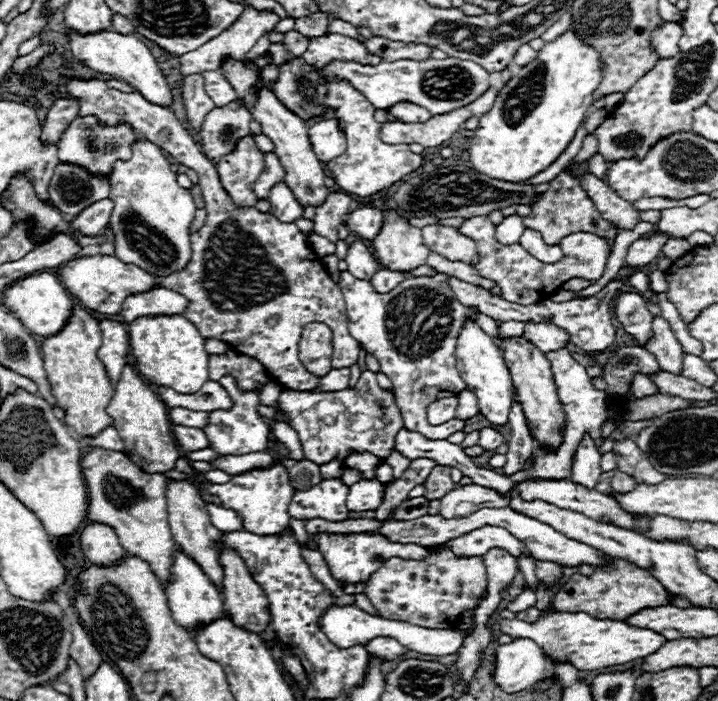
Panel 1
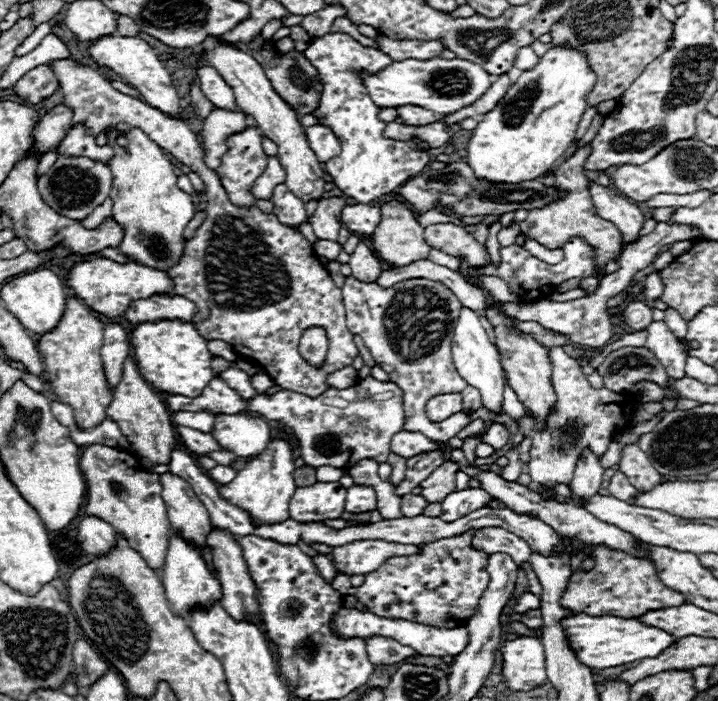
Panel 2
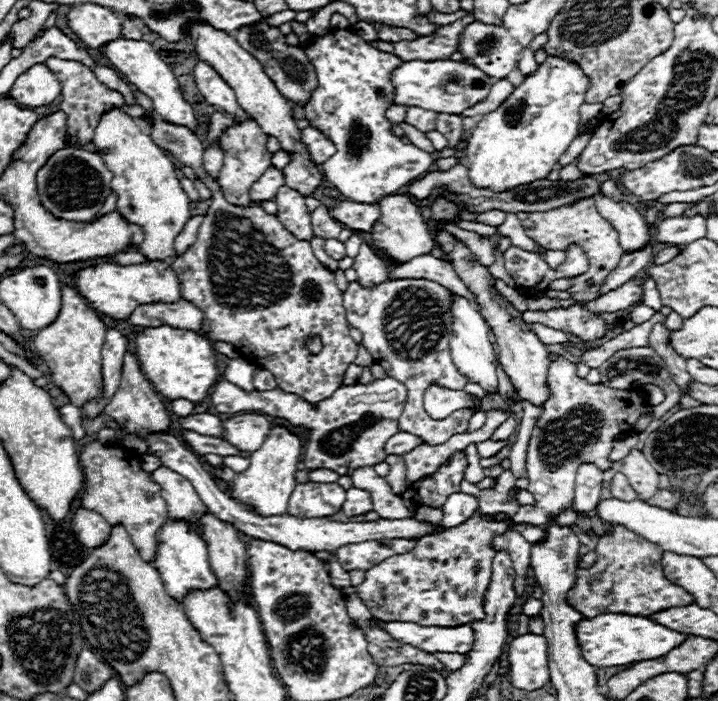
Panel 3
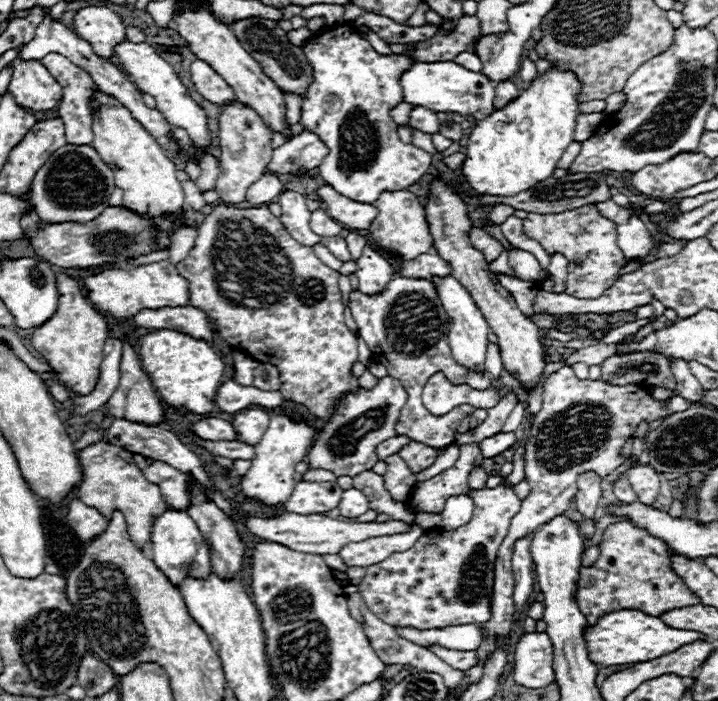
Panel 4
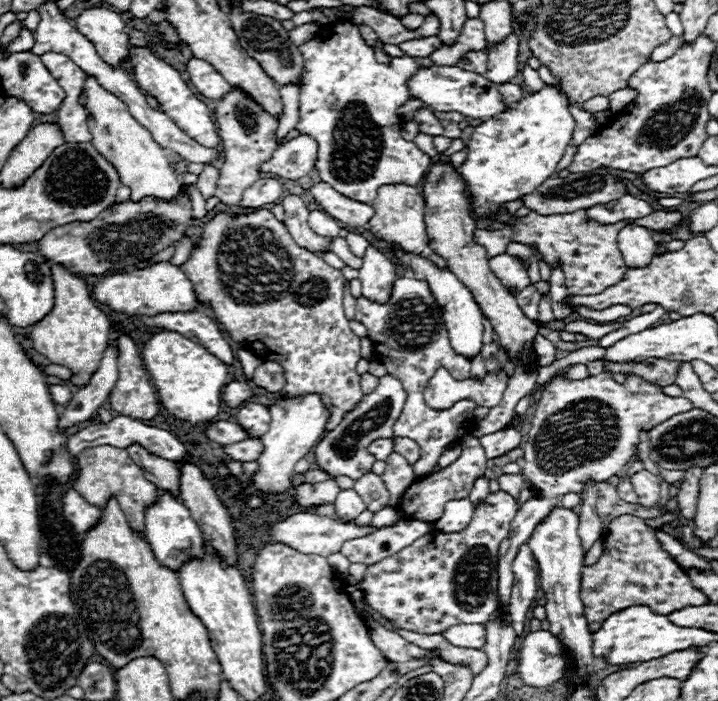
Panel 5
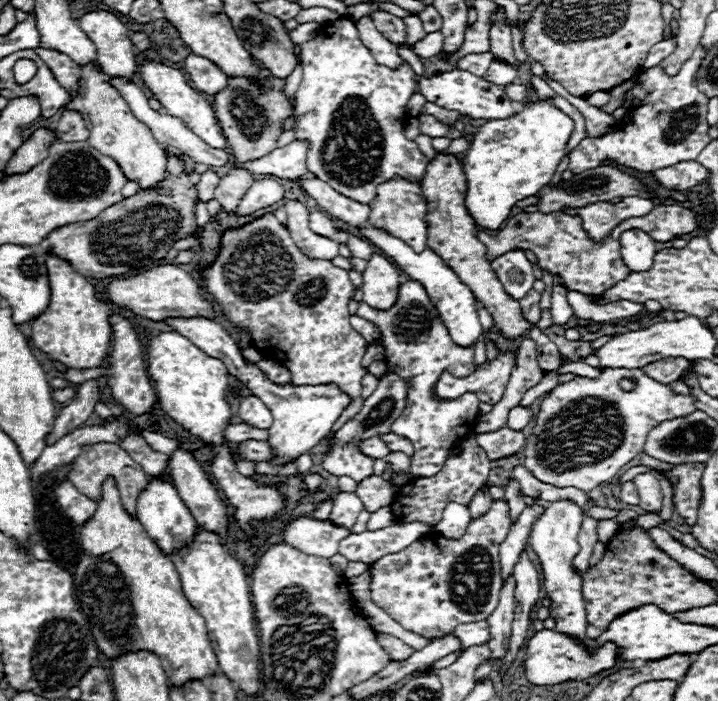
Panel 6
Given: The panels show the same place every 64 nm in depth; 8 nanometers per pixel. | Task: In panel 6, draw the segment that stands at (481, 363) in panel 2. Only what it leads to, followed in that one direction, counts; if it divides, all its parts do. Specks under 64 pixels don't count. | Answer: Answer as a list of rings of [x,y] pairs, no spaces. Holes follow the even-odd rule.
[[[364,226],[362,228],[362,236],[366,240],[370,240],[374,246],[378,246],[386,256],[390,256],[412,280],[420,282],[428,290],[428,296],[436,304],[438,314],[444,320],[444,324],[446,324],[446,328],[448,328],[448,332],[450,332],[450,336],[452,336],[452,340],[456,344],[468,348],[468,346],[472,346],[472,344],[478,342],[478,338],[482,334],[482,326],[480,326],[480,320],[478,320],[476,298],[474,298],[472,290],[458,280],[458,276],[454,274],[454,270],[448,268],[438,254],[434,254],[430,248],[426,248],[420,254],[412,252],[412,248],[408,248],[402,240],[392,238],[384,230],[376,230],[376,228],[366,228]]]

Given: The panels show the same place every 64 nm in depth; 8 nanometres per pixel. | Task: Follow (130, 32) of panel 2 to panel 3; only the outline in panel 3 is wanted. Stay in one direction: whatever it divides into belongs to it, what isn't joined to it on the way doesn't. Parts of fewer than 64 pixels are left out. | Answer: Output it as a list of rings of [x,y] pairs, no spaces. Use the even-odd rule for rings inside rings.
[[[126,18],[122,22],[122,36],[124,38],[130,38],[130,40],[140,40],[142,38],[142,32],[140,32],[140,28],[138,28],[138,24],[134,20]]]

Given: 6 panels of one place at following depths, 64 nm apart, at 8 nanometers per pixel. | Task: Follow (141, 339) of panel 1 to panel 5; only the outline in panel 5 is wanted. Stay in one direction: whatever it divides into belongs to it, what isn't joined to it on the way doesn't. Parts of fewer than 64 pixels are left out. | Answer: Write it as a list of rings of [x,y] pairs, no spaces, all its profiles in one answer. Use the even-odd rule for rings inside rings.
[[[162,330],[144,344],[142,360],[158,392],[160,404],[178,420],[202,426],[222,412],[220,392],[228,382],[228,366],[220,358],[212,356],[204,346],[178,332]]]

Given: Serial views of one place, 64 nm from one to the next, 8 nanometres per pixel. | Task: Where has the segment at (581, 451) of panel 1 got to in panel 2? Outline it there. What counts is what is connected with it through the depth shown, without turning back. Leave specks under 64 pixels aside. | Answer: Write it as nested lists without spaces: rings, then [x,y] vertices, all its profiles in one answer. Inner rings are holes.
[[[584,448],[570,484],[576,506],[584,504],[588,498],[592,498],[598,492],[602,484],[602,474],[604,474],[604,468],[600,466],[600,460],[590,452],[590,448]]]

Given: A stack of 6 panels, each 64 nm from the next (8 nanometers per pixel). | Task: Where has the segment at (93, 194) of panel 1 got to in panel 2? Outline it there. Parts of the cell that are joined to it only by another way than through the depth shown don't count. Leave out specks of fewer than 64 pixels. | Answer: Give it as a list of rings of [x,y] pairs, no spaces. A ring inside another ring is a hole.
[[[58,156],[56,164],[48,170],[48,174],[38,178],[38,190],[42,194],[42,200],[58,214],[72,220],[84,220],[98,204],[102,204],[110,196],[112,172],[108,166],[94,162],[90,158]]]

